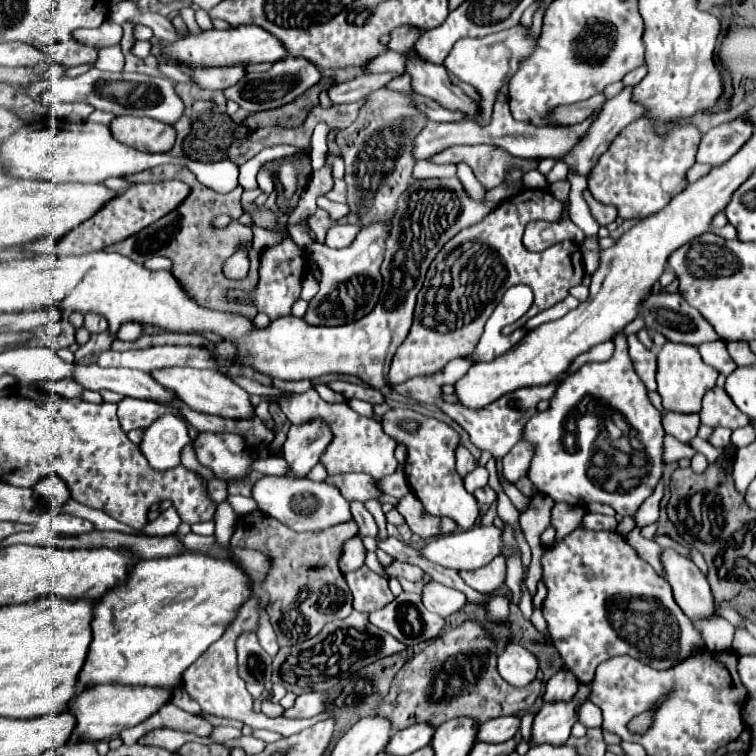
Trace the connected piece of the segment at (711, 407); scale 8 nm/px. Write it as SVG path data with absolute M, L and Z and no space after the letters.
M718 387L706 391L706 395L702 399L702 409L698 415L704 425L728 427L732 431L738 427L746 427L750 423L750 419L746 415L742 415L742 411L738 411L734 407L734 403L730 403L730 397L726 395L726 391L722 391Z

